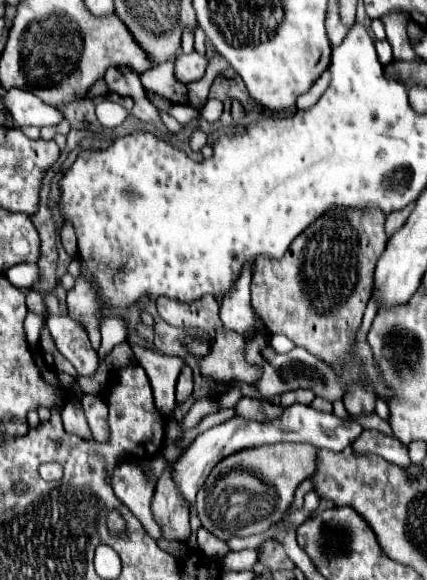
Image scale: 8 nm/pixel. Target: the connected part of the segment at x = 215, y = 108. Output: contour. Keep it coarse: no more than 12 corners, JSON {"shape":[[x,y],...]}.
{"shape":[[209,99],[199,111],[209,123],[223,113],[219,99]]}

